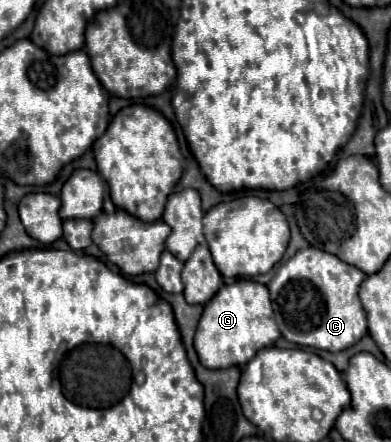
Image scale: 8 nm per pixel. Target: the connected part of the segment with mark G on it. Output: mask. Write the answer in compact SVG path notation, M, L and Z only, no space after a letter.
M236 280L234 284L224 286L204 306L204 314L194 336L194 348L200 362L212 370L222 370L228 366L244 368L258 350L274 346L278 338L280 330L274 320L268 288L252 280Z

